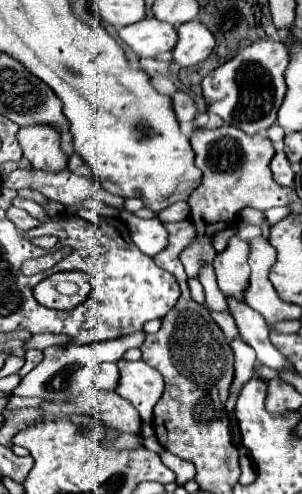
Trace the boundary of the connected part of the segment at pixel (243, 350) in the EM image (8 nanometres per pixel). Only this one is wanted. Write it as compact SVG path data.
M241 338L231 342L231 350L235 354L235 380L231 386L231 396L227 400L227 412L229 412L231 422L235 422L235 418L231 416L231 410L235 408L237 392L241 390L243 382L247 382L253 376L253 368L257 364L257 360L255 360L255 350L251 350L251 346L247 346L247 342L243 342Z

